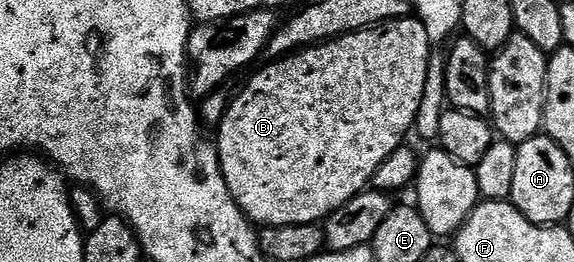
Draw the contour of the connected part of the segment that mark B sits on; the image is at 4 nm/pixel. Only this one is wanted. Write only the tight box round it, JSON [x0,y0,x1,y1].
[215,17,431,227]

